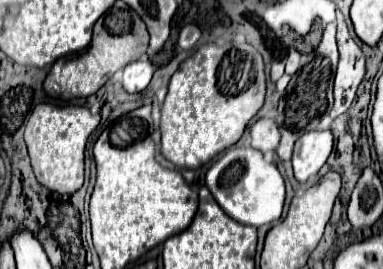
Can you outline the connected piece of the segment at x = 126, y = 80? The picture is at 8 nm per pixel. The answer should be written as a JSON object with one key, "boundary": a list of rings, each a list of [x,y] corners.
{"boundary":[[[140,58],[136,62],[130,62],[124,68],[124,78],[122,78],[124,90],[126,92],[142,92],[150,84],[152,74],[154,74],[154,66],[148,58]]]}

